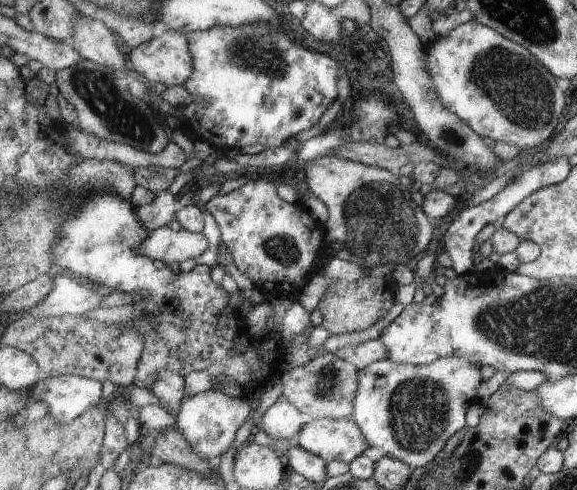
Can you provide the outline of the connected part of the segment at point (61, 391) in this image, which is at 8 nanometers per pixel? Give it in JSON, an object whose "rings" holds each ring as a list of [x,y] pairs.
{"rings":[[[65,374],[57,377],[43,376],[30,392],[31,399],[29,399],[29,404],[38,401],[46,403],[48,405],[47,415],[53,417],[57,423],[73,423],[89,407],[104,405],[101,397],[103,395],[103,383],[96,379],[76,376],[75,374]]]}

